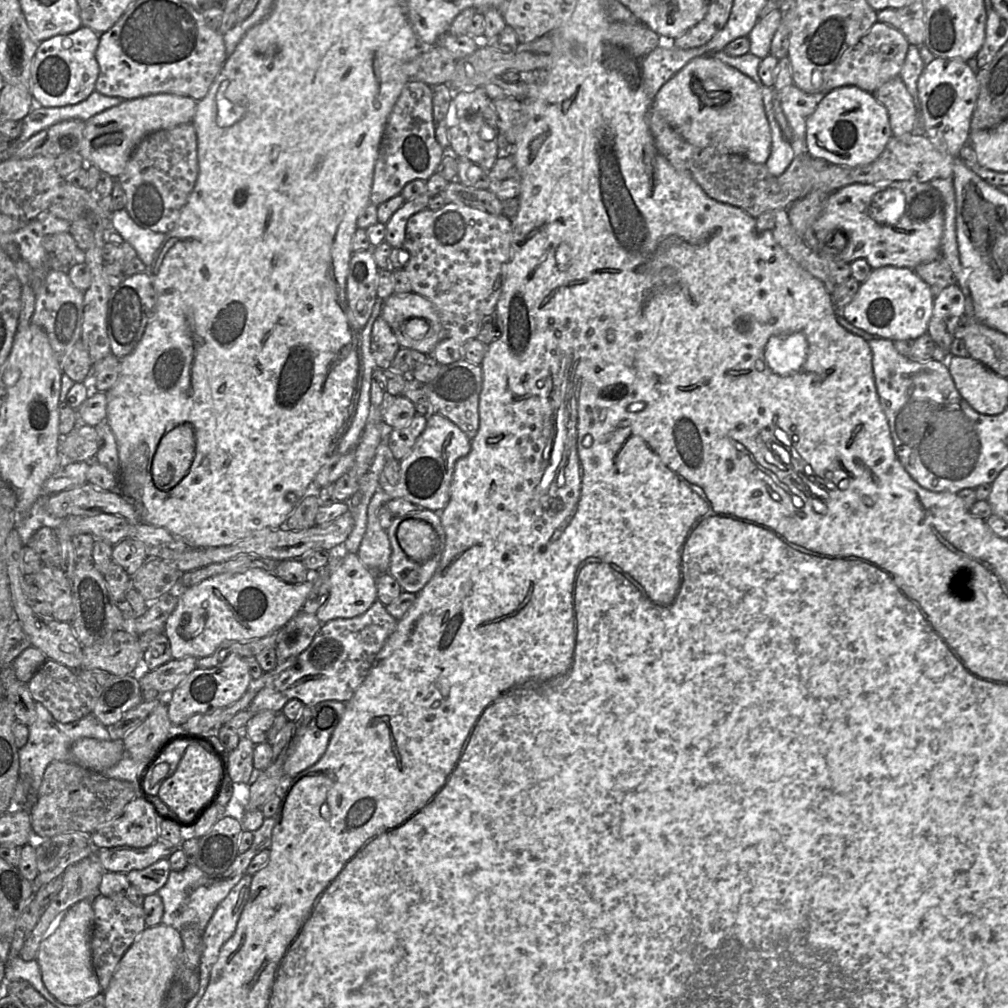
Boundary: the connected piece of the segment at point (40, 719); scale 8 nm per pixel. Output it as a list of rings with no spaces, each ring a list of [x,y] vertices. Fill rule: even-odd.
[[[35,703],[36,720],[28,726],[28,741],[19,749],[19,775],[27,778],[31,790],[37,790],[42,782],[45,770],[53,761],[71,761],[71,746],[79,739],[93,738],[111,740],[108,728],[102,725],[92,714],[88,714],[72,723],[61,723],[54,719],[51,713],[41,704]]]

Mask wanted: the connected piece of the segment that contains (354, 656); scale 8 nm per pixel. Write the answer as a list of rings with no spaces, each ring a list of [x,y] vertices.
[[[378,600],[362,615],[324,623],[309,647],[293,661],[293,665],[269,680],[256,693],[247,709],[253,714],[261,711],[281,712],[292,699],[301,701],[304,706],[315,706],[330,700],[348,702],[364,681],[396,625],[397,621]]]

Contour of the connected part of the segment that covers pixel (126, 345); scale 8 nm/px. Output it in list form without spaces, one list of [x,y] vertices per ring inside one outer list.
[[[146,272],[137,273],[110,290],[106,332],[110,341],[110,351],[118,359],[130,354],[140,341],[154,313],[155,290]]]

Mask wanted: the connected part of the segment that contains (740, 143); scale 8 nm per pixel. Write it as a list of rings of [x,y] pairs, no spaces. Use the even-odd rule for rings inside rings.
[[[712,55],[691,59],[658,90],[653,107],[689,142],[739,154],[765,164],[771,153],[771,130],[757,84]]]

